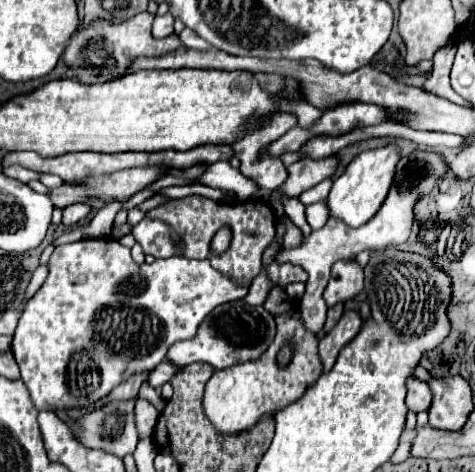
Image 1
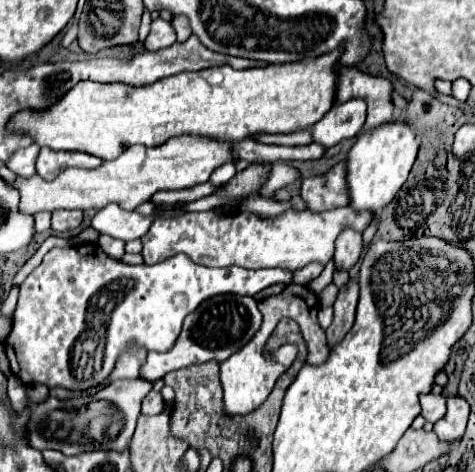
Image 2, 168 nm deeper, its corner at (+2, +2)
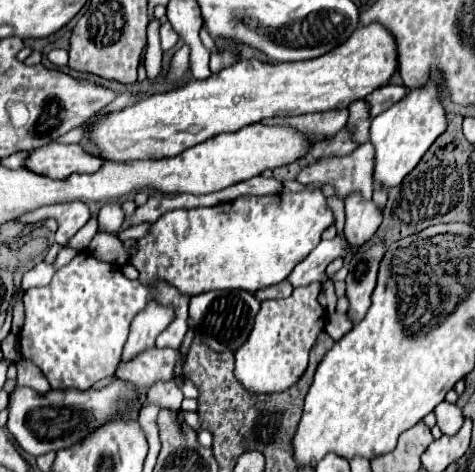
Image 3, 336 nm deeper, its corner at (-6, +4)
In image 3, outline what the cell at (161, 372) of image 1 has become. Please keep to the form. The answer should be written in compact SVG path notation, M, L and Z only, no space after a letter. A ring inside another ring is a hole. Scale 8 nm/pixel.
M114 380L110 386L102 390L50 390L46 394L38 394L32 388L16 386L10 392L8 398L8 430L16 438L18 446L32 456L46 454L48 450L60 450L72 446L72 442L78 442L80 438L88 436L96 426L104 424L108 418L116 414L118 398L124 398L126 402L132 402L136 398L138 390L134 386L128 386L126 382Z

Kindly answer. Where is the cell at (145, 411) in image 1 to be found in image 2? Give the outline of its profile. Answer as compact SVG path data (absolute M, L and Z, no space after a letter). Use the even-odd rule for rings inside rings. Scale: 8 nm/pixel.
M150 390L150 394L142 400L142 414L160 414L162 412L162 396L160 392Z

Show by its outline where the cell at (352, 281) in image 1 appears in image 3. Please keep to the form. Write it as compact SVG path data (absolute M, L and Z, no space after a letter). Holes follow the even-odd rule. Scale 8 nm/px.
M350 194L344 198L346 204L346 238L356 246L362 246L378 230L382 222L382 210L372 202L362 198L362 194Z

